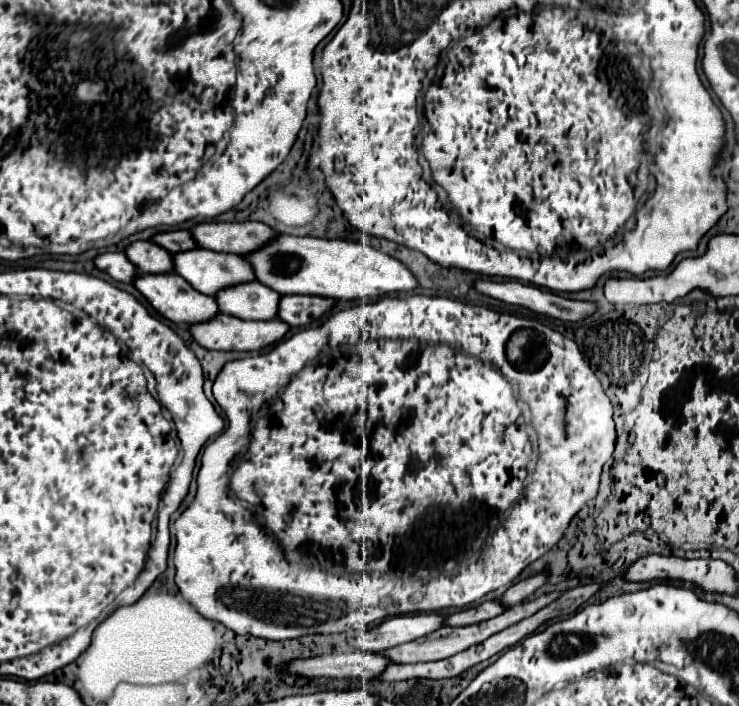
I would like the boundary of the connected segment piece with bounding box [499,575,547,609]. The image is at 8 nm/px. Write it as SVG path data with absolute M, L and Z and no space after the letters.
M535 575L535 577L529 577L529 579L525 579L525 581L519 581L519 583L511 585L511 587L503 593L503 597L499 599L499 603L503 603L505 609L507 609L507 607L515 607L517 603L525 601L527 597L531 597L533 591L539 589L545 581L547 581L545 575Z

